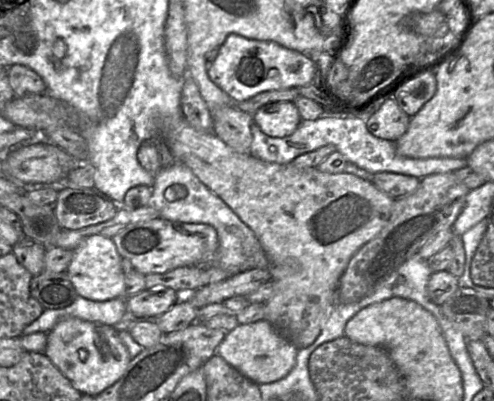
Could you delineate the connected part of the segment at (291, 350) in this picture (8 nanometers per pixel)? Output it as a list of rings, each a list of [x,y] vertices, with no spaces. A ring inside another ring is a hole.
[[[262,319],[237,325],[226,334],[216,353],[242,375],[260,385],[284,378],[293,369],[298,351],[272,324]]]

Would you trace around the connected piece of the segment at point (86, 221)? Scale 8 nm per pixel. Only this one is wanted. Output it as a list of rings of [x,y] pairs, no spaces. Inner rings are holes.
[[[94,187],[64,188],[58,193],[55,215],[62,229],[76,230],[110,220],[119,206]]]

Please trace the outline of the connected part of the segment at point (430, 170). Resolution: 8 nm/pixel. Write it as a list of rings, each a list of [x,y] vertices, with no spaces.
[[[326,113],[315,120],[302,120],[296,130],[286,137],[271,137],[264,134],[252,122],[250,154],[270,163],[288,164],[301,154],[314,151],[325,145],[333,145],[347,161],[369,173],[393,172],[417,178],[427,175],[453,172],[466,166],[466,157],[409,158],[397,153],[394,141],[378,138],[371,134],[365,119],[356,114]]]

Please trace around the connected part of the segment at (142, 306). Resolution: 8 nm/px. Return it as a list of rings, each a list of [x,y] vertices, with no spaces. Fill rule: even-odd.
[[[167,287],[146,289],[126,299],[127,311],[140,320],[154,320],[167,312],[180,294]]]

